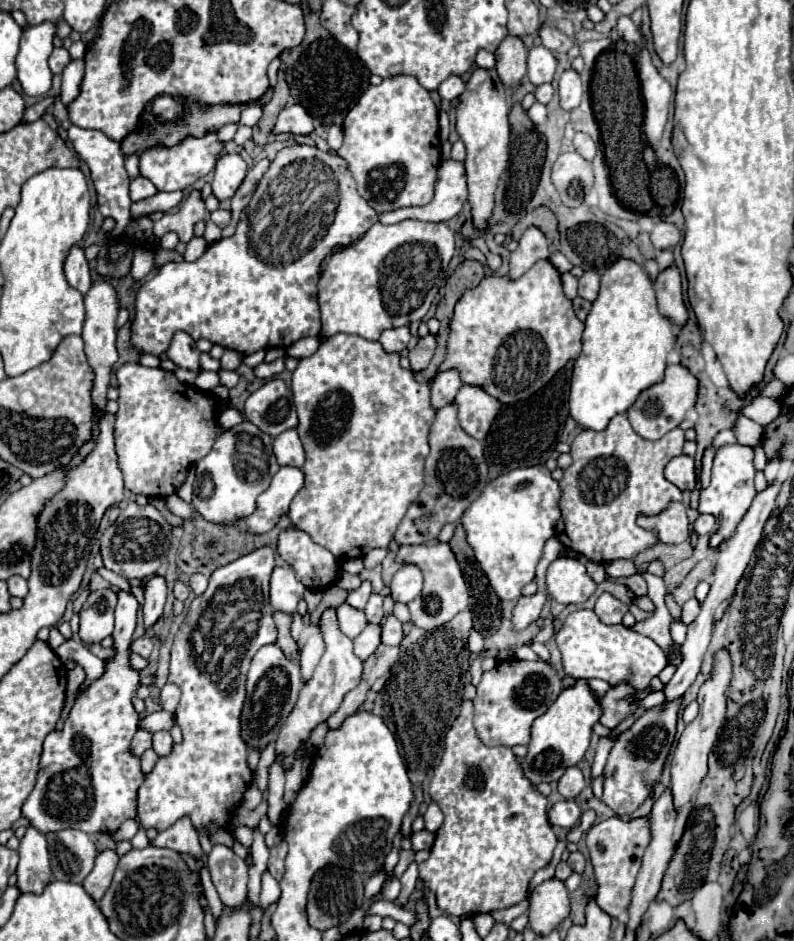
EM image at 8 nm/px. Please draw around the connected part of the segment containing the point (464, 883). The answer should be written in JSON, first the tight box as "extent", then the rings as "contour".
{"extent":[418,701,558,917],"contour":[[[464,701],[458,719],[446,733],[444,757],[434,769],[429,787],[432,801],[438,803],[444,813],[444,823],[436,833],[430,857],[418,865],[418,879],[436,897],[438,909],[452,917],[474,917],[478,913],[492,913],[518,905],[528,893],[532,875],[538,869],[550,865],[558,841],[546,817],[548,799],[536,789],[532,781],[528,781],[528,777],[524,777],[524,771],[510,747],[486,747],[476,737],[472,713],[472,701]]]}

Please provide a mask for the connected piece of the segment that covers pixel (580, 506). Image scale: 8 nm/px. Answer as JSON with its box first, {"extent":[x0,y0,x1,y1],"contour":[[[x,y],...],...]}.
{"extent":[556,413,686,565],"contour":[[[624,413],[612,417],[612,421],[608,423],[608,429],[604,429],[600,433],[596,433],[592,429],[582,429],[570,449],[572,465],[568,469],[564,469],[564,477],[560,481],[564,495],[560,499],[562,519],[556,525],[556,537],[562,541],[562,545],[570,547],[576,553],[588,557],[590,561],[602,563],[602,565],[606,565],[608,561],[614,561],[614,559],[634,559],[638,553],[658,545],[660,543],[658,533],[640,527],[636,521],[640,515],[652,517],[656,513],[662,513],[664,509],[668,509],[668,505],[672,501],[682,501],[682,491],[676,485],[672,485],[664,477],[662,471],[670,459],[674,459],[682,453],[684,441],[686,441],[684,431],[680,427],[672,429],[658,441],[648,441],[632,429],[632,425]]]}

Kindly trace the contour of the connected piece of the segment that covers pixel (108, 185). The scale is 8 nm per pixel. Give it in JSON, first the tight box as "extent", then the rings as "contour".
{"extent":[68,125,130,235],"contour":[[[72,125],[68,129],[68,137],[74,145],[74,149],[80,153],[80,157],[88,163],[90,167],[90,175],[92,175],[92,183],[96,187],[98,193],[98,209],[102,215],[114,217],[116,219],[116,229],[114,235],[124,233],[126,225],[130,223],[130,197],[128,197],[128,183],[130,177],[124,169],[124,153],[118,141],[112,141],[108,135],[96,131],[96,129],[80,129],[76,125]]]}

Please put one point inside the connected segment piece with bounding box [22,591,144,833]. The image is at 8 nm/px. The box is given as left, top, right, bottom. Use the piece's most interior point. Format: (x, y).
(88, 779)

